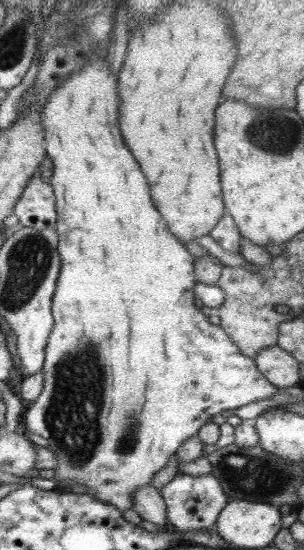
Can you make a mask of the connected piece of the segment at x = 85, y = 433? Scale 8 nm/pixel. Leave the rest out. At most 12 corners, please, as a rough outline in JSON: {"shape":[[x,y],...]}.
{"shape":[[88,59],[39,111],[61,264],[22,429],[122,514],[268,399]]}

